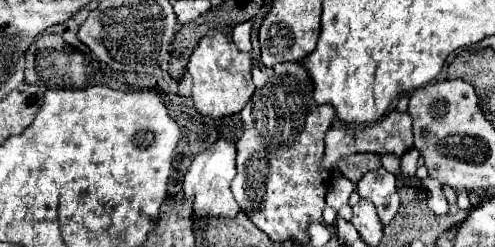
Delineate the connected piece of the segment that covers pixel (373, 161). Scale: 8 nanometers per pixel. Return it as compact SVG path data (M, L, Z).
M352 154L352 156L346 156L338 162L342 176L348 178L352 184L358 184L358 180L366 172L378 170L380 166L382 166L382 162L380 162L378 154Z

